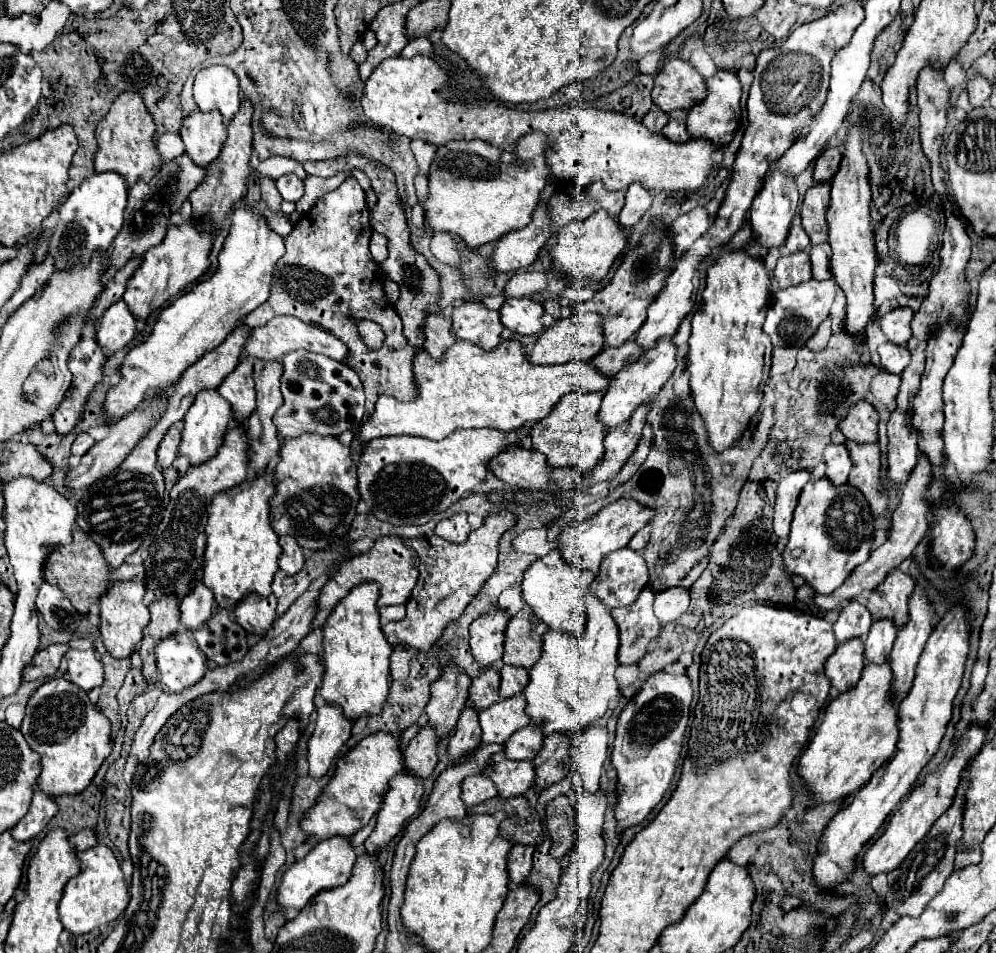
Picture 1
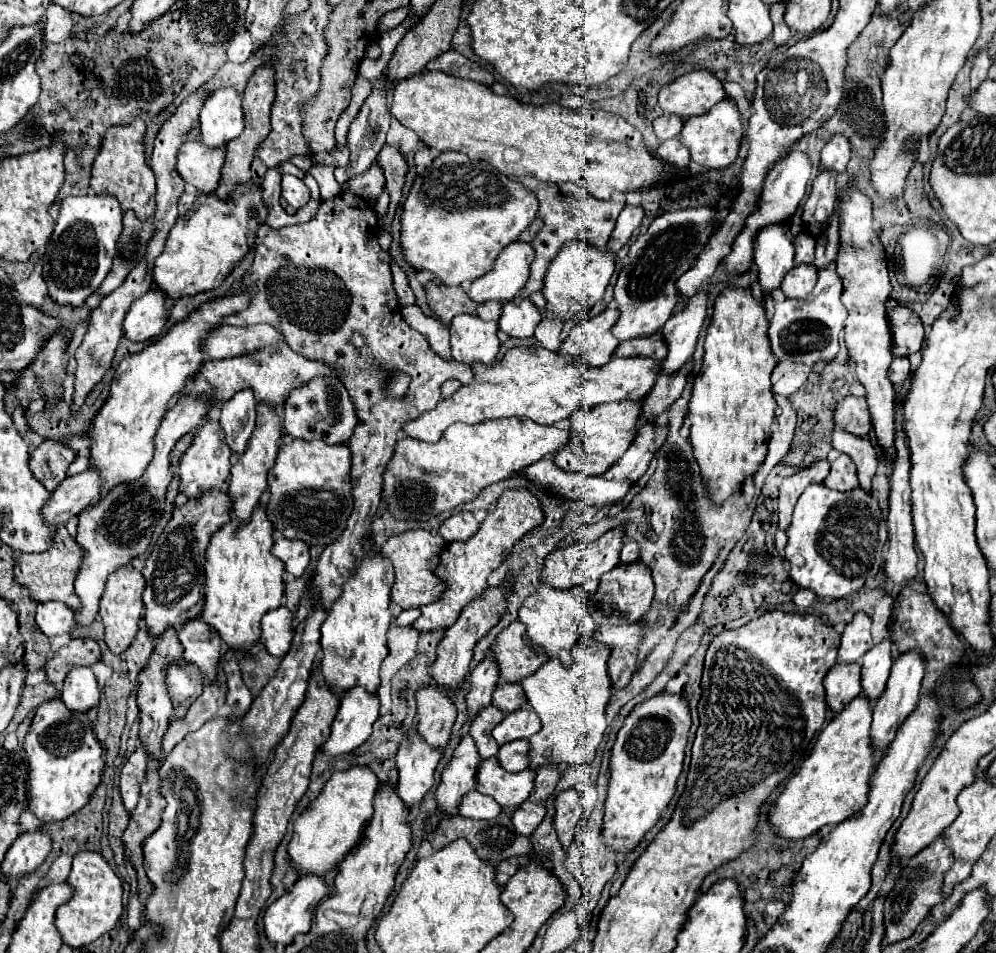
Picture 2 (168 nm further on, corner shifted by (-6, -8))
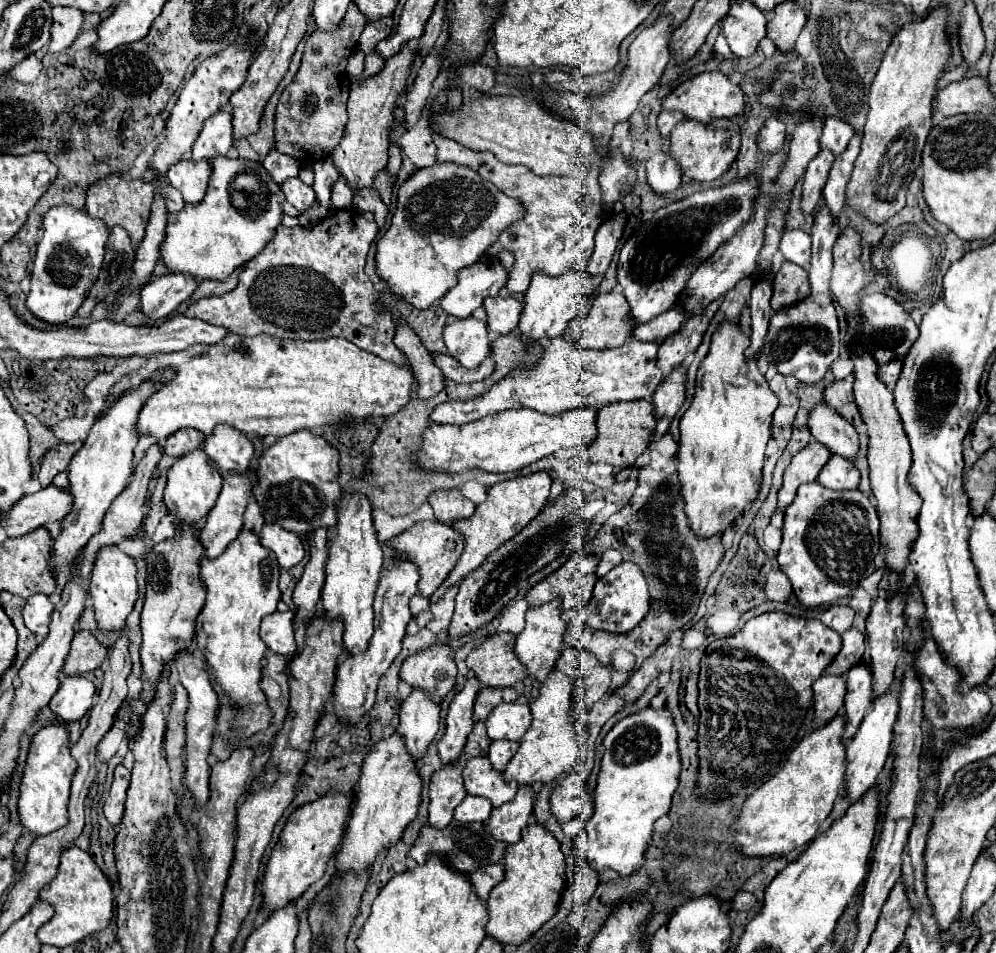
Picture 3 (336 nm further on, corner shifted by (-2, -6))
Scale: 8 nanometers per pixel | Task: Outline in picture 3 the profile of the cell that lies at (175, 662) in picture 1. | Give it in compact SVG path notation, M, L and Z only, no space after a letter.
M176 684L172 708L170 708L168 722L166 722L166 736L164 736L166 758L170 762L182 758L182 748L186 742L186 722L184 722L186 708L188 708L188 694L182 684Z

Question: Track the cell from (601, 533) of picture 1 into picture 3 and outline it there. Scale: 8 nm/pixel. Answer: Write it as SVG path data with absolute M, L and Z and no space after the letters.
M596 556L568 558L562 568L558 568L548 578L544 578L542 582L528 590L526 594L528 606L536 608L550 600L562 598L562 610L586 608L592 598L592 588L596 584L594 576L596 562L598 562Z

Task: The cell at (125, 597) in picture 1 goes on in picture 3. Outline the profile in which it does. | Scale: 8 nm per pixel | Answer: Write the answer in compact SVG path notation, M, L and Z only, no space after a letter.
M106 546L98 550L94 570L90 574L90 598L96 610L100 630L120 630L124 626L124 620L132 612L134 602L138 598L138 582L136 582L136 562L128 554L124 554L118 546Z

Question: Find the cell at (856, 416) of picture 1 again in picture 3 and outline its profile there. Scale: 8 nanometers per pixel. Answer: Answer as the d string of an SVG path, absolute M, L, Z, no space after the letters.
M850 374L844 380L834 380L832 384L826 384L826 388L824 388L824 402L828 406L832 406L852 426L860 426L862 424L862 418L860 418L858 406L854 402L852 382L854 382L854 378Z

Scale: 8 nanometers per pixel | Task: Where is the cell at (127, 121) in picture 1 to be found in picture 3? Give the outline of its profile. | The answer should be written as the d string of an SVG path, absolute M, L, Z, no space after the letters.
M110 176L100 184L90 186L88 190L88 198L86 198L86 212L94 218L100 218L102 222L106 222L108 228L112 226L122 226L134 244L140 244L144 238L144 230L150 218L150 210L152 210L152 202L154 202L154 186L142 182L142 180L132 180L132 182L124 182L120 176Z

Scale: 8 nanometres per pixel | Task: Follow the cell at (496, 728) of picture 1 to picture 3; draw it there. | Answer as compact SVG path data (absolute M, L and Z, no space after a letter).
M510 702L510 704L500 704L492 708L484 724L486 724L488 738L516 742L528 730L530 720L532 720L532 714L528 704Z

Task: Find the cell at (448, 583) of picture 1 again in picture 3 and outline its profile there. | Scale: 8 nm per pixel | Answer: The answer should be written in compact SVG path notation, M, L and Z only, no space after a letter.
M546 470L522 476L522 478L512 478L512 480L504 480L498 482L496 486L488 488L486 492L486 500L480 502L472 514L472 518L464 518L460 522L454 522L454 528L462 532L466 548L460 556L460 560L456 562L456 566L452 568L452 572L448 574L448 578L444 580L444 584L432 594L432 602L440 600L444 590L450 584L458 584L466 574L470 574L472 570L476 570L494 550L498 550L504 542L508 542L512 536L516 536L532 518L538 516L538 512L546 506L548 498L550 498L550 486L552 486L552 478Z

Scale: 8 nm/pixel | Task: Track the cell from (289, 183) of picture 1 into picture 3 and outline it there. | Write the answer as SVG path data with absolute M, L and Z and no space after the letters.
M288 178L284 184L282 184L282 192L286 196L286 200L298 208L300 212L308 210L314 202L316 202L316 194L312 190L312 186L306 186L300 178Z

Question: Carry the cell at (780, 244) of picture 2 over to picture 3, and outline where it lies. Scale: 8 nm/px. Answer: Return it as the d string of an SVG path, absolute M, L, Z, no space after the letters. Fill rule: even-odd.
M762 276L752 288L752 336L748 338L742 334L740 326L728 324L722 324L712 336L710 352L698 368L694 400L680 420L680 446L676 454L680 496L690 530L694 530L698 538L722 534L760 492L764 450L770 440L770 424L778 398L768 388L766 378L752 358L758 356L772 318L770 298L770 280ZM744 350L750 362L746 362Z

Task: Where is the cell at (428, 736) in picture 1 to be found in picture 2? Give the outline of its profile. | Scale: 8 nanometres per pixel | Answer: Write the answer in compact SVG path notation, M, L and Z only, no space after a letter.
M436 684L420 688L416 692L416 702L416 732L428 746L444 752L450 742L452 724L456 720L456 706L452 704L448 692Z

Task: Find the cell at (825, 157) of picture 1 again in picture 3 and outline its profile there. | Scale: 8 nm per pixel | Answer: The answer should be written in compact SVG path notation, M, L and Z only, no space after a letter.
M828 116L824 120L820 148L828 148L838 156L846 150L852 136L854 136L854 128L848 122L844 122L842 118L836 118L836 116Z

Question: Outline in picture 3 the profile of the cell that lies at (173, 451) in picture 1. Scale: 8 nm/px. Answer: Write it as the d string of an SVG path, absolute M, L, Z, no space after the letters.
M180 430L172 436L168 436L166 444L164 444L164 454L168 456L184 456L196 448L200 448L200 444L204 442L204 434L200 434L198 430Z

